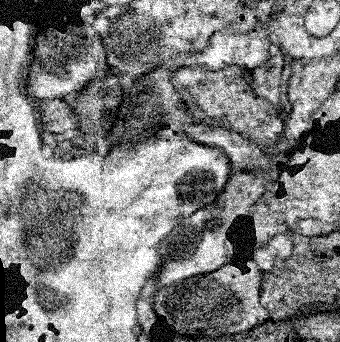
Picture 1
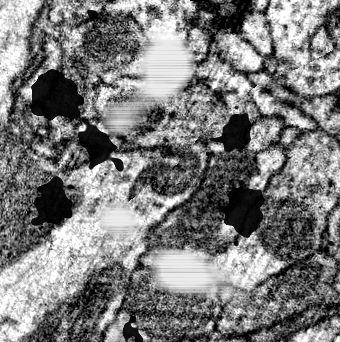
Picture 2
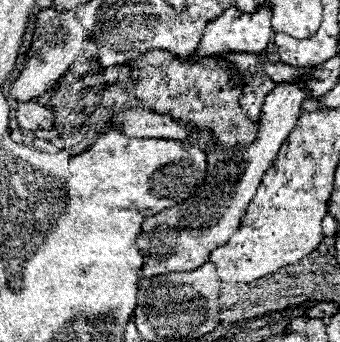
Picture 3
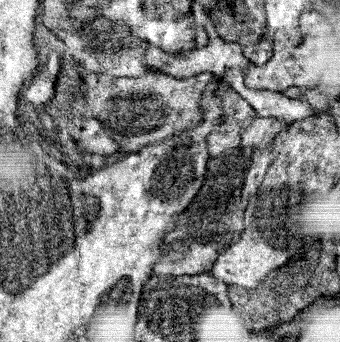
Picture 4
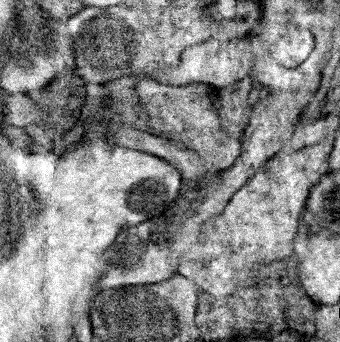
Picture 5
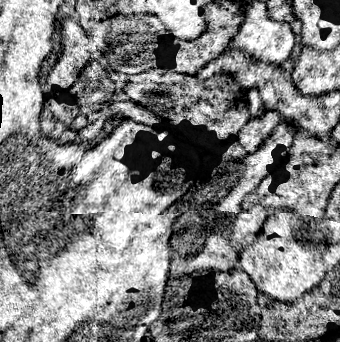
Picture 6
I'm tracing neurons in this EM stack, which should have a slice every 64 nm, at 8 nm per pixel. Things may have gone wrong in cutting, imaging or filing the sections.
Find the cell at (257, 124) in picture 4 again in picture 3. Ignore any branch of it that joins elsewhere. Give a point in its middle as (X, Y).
(254, 90)

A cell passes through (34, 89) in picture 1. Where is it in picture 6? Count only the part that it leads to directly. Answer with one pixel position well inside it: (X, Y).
(76, 53)

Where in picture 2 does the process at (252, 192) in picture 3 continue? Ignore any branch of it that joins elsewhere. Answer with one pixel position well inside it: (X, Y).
(197, 230)

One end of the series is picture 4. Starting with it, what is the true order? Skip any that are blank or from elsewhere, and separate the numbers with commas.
4, 2, 6, 3, 5, 1

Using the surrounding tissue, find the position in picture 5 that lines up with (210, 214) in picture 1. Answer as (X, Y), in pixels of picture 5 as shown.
(157, 227)

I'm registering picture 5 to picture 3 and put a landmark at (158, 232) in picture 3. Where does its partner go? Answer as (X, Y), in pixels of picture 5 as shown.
(129, 244)

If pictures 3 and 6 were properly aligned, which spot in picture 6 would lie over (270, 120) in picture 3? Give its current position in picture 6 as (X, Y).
(266, 146)

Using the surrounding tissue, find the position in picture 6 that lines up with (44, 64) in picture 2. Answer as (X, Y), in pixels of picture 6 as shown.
(72, 56)

